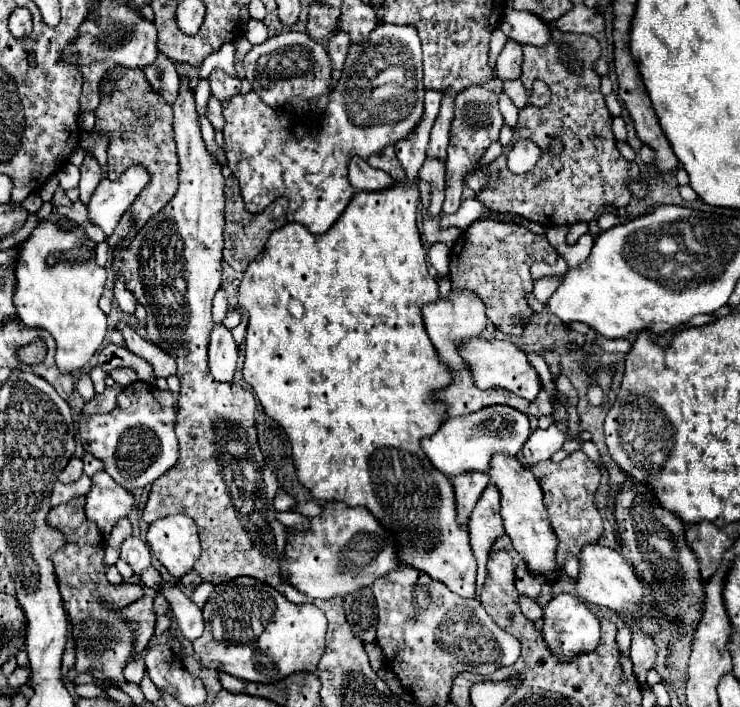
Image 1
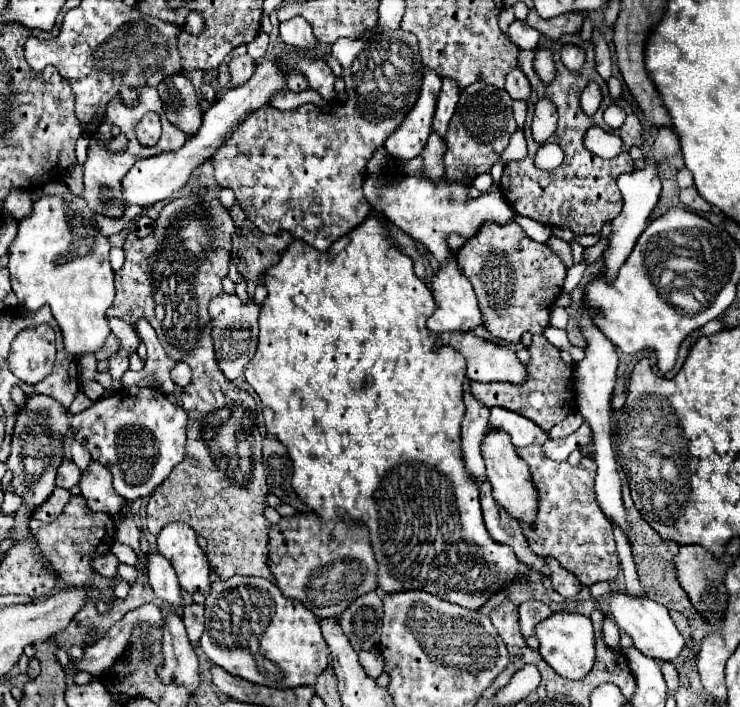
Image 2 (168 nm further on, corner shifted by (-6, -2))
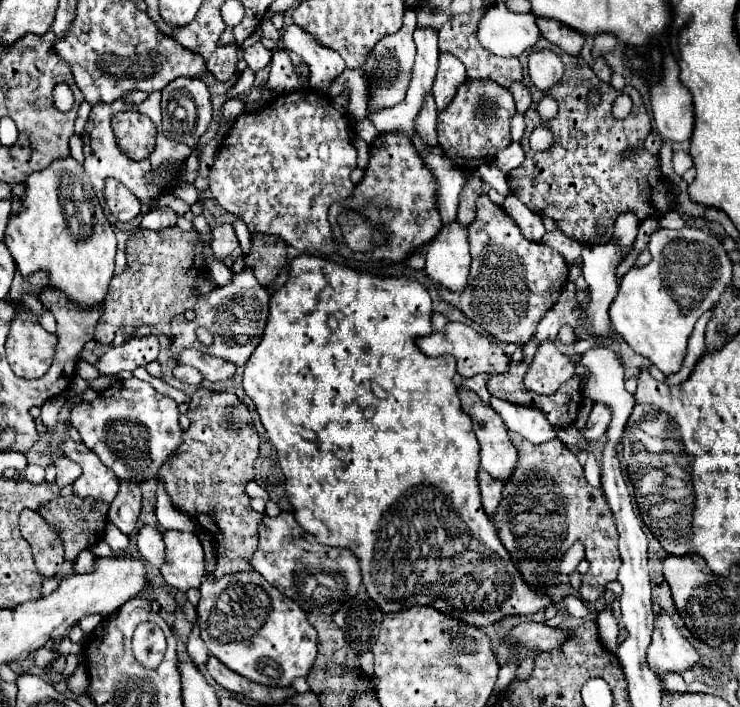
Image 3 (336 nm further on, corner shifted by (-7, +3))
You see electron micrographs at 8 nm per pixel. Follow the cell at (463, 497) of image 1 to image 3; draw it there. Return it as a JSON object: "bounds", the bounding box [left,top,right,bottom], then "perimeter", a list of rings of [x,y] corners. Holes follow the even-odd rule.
{"bounds":[460,375,492,397],"perimeter":[[[476,375],[476,377],[470,377],[470,379],[460,379],[460,387],[476,391],[480,397],[492,397],[486,389],[488,379],[490,379],[490,375]]]}

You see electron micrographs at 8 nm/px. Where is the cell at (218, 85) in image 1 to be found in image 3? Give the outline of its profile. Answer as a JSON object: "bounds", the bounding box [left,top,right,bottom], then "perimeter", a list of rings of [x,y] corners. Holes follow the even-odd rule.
{"bounds":[242,41,272,71],"perimeter":[[[258,41],[258,43],[254,43],[252,47],[244,49],[242,59],[246,61],[246,65],[248,65],[252,71],[260,71],[260,69],[264,69],[264,67],[270,63],[270,55],[272,55],[272,51],[266,49],[266,47]]]}

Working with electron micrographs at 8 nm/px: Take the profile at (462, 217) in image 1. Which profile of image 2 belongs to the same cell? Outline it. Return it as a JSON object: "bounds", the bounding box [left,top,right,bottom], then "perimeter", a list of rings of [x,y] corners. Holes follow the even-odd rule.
{"bounds":[363,171,515,262],"perimeter":[[[421,171],[389,180],[383,176],[369,176],[363,182],[363,192],[375,210],[381,210],[397,228],[431,250],[439,262],[447,262],[451,254],[445,242],[447,234],[457,232],[465,238],[471,238],[471,234],[475,234],[483,222],[507,224],[515,216],[501,192],[483,192],[473,198],[467,186],[459,182],[449,184],[445,176],[435,184]]]}

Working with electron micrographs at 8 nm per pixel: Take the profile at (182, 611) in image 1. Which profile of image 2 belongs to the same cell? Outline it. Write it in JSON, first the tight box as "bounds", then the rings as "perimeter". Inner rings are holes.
{"bounds":[147,550,181,606],"perimeter":[[[157,550],[147,552],[147,576],[149,584],[157,598],[169,602],[171,606],[181,606],[181,590],[177,582],[177,574],[171,562]]]}

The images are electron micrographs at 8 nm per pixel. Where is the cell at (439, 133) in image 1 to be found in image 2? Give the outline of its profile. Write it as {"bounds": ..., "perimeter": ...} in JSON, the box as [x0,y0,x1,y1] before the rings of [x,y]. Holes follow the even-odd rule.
{"bounds":[433,78,459,136],"perimeter":[[[443,78],[443,86],[441,86],[441,94],[437,98],[437,106],[435,106],[435,116],[433,116],[433,128],[445,136],[449,120],[455,112],[457,100],[459,100],[459,86],[455,80],[451,78]]]}

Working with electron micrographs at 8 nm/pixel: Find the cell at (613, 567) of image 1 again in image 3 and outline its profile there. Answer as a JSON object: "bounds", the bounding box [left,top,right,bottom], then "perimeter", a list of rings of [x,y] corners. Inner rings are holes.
{"bounds":[647,611,700,675],"perimeter":[[[660,611],[654,617],[654,635],[647,649],[648,664],[658,675],[668,671],[686,671],[698,663],[700,655],[692,647],[692,643],[680,633],[678,625],[668,617],[668,613]]]}

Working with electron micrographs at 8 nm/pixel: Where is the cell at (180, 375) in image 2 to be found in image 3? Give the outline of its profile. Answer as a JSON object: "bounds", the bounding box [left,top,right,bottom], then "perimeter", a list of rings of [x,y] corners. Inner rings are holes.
{"bounds":[174,365,200,385],"perimeter":[[[176,365],[174,367],[174,377],[182,383],[188,383],[188,385],[200,385],[200,373],[194,367]]]}

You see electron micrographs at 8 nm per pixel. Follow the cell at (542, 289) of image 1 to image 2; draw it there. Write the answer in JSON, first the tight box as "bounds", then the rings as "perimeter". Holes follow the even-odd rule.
{"bounds":[547,236,573,268],"perimeter":[[[551,236],[549,240],[547,240],[547,246],[551,246],[551,250],[563,260],[563,264],[567,266],[567,268],[571,268],[573,266],[573,258],[571,258],[571,244],[569,242],[565,242],[565,240],[561,240],[561,238],[555,238],[555,236]]]}

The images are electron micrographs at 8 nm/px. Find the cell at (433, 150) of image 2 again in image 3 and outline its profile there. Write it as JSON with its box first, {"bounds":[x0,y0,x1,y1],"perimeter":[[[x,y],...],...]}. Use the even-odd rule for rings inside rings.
{"bounds":[416,95,440,153],"perimeter":[[[428,95],[416,119],[416,133],[434,153],[440,153],[440,145],[436,141],[436,121],[438,121],[438,109],[434,105],[434,97]]]}

